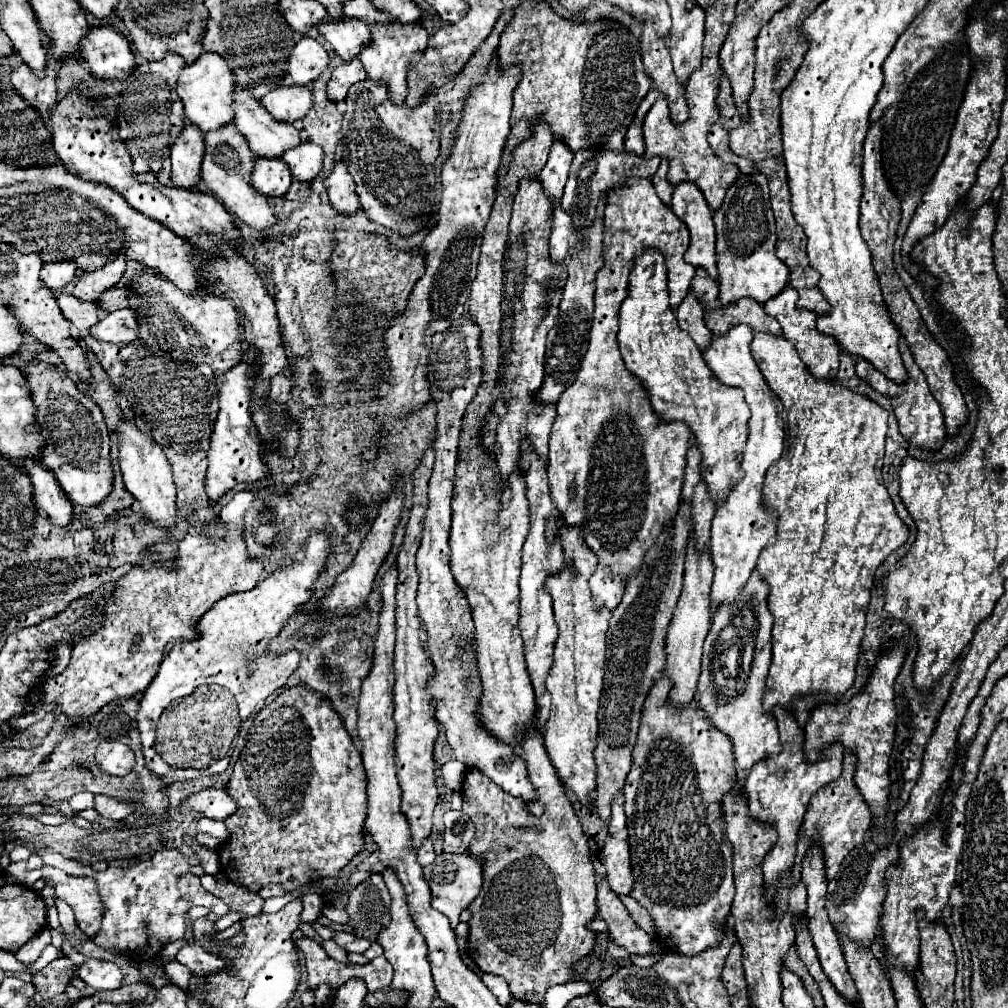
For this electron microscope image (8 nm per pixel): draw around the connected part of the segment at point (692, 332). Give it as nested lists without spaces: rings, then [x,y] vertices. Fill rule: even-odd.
[[[689,290],[687,296],[683,298],[683,302],[675,308],[675,316],[679,320],[681,330],[685,330],[701,350],[709,346],[711,330],[705,326],[703,306],[701,306],[699,298],[693,294],[693,290]]]

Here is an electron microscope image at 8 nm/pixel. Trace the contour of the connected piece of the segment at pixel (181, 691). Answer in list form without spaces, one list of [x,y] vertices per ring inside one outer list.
[[[321,530],[309,534],[303,544],[303,560],[281,564],[253,590],[245,594],[231,594],[229,598],[215,602],[213,608],[197,622],[199,638],[177,642],[169,650],[159,666],[157,676],[145,690],[137,714],[141,746],[151,772],[163,776],[167,784],[197,778],[197,770],[169,770],[169,766],[161,762],[161,754],[157,754],[157,746],[153,746],[157,718],[165,714],[165,706],[169,706],[169,702],[177,702],[177,698],[185,698],[185,694],[193,694],[197,686],[209,686],[209,682],[225,682],[237,702],[241,702],[241,698],[253,698],[253,694],[257,694],[257,698],[267,698],[287,684],[289,676],[299,666],[301,652],[289,650],[285,654],[275,654],[271,652],[271,642],[281,634],[291,616],[313,596],[313,586],[325,570],[329,554],[331,544],[327,532]]]

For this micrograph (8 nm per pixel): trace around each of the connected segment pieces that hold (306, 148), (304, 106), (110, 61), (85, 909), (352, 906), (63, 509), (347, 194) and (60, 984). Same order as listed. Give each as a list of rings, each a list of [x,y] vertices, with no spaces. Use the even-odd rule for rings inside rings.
[[[303,140],[293,150],[287,150],[281,156],[281,160],[289,166],[295,180],[311,182],[323,168],[323,150],[321,150],[321,146],[317,146],[309,140]]]
[[[277,86],[261,98],[261,104],[273,114],[273,118],[295,122],[309,112],[313,94],[309,86]]]
[[[91,26],[81,42],[81,58],[95,78],[125,80],[135,68],[129,42],[113,26]]]
[[[41,866],[41,876],[45,882],[53,884],[55,898],[65,900],[73,912],[77,926],[87,938],[93,938],[101,926],[101,900],[97,894],[97,886],[91,878],[73,878],[63,870]]]
[[[373,872],[367,880],[349,892],[345,912],[349,914],[349,926],[357,938],[377,942],[379,932],[389,924],[391,894],[387,892],[381,872]]]
[[[23,458],[23,468],[33,484],[35,508],[45,512],[53,524],[67,526],[73,508],[59,482],[55,480],[55,474],[49,472],[37,458]]]
[[[343,160],[335,162],[333,170],[325,178],[325,188],[329,194],[331,206],[341,214],[353,214],[359,208],[359,198],[355,194],[355,182],[345,170]]]
[[[53,960],[45,972],[41,970],[39,974],[33,976],[33,984],[35,988],[45,996],[51,998],[53,994],[59,994],[65,990],[65,984],[71,980],[73,976],[73,962],[71,960]]]

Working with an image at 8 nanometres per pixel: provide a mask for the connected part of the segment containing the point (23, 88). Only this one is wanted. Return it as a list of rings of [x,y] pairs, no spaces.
[[[49,54],[45,64],[45,76],[37,76],[23,62],[15,66],[11,72],[11,84],[17,90],[17,94],[23,96],[31,106],[39,108],[41,116],[49,116],[51,108],[57,104],[57,86],[55,86],[57,68],[59,68],[57,60],[53,60]]]

